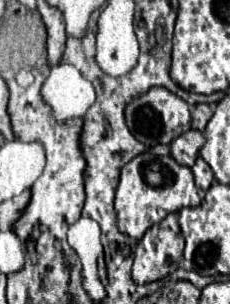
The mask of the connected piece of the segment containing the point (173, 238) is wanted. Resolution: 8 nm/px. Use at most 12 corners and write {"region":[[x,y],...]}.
{"region":[[176,214],[136,246],[132,280],[148,284],[178,270],[184,236]]}

